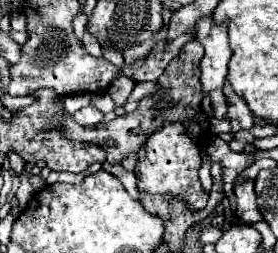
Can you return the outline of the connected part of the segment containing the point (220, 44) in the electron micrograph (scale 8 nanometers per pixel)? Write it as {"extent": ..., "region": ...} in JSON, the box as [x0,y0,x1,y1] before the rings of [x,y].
{"extent":[195,16,231,92],"region":[[[211,16],[199,18],[195,34],[205,48],[205,56],[201,60],[203,92],[223,88],[223,82],[227,80],[227,64],[231,58],[231,48],[227,40],[227,22],[217,24]]]}

